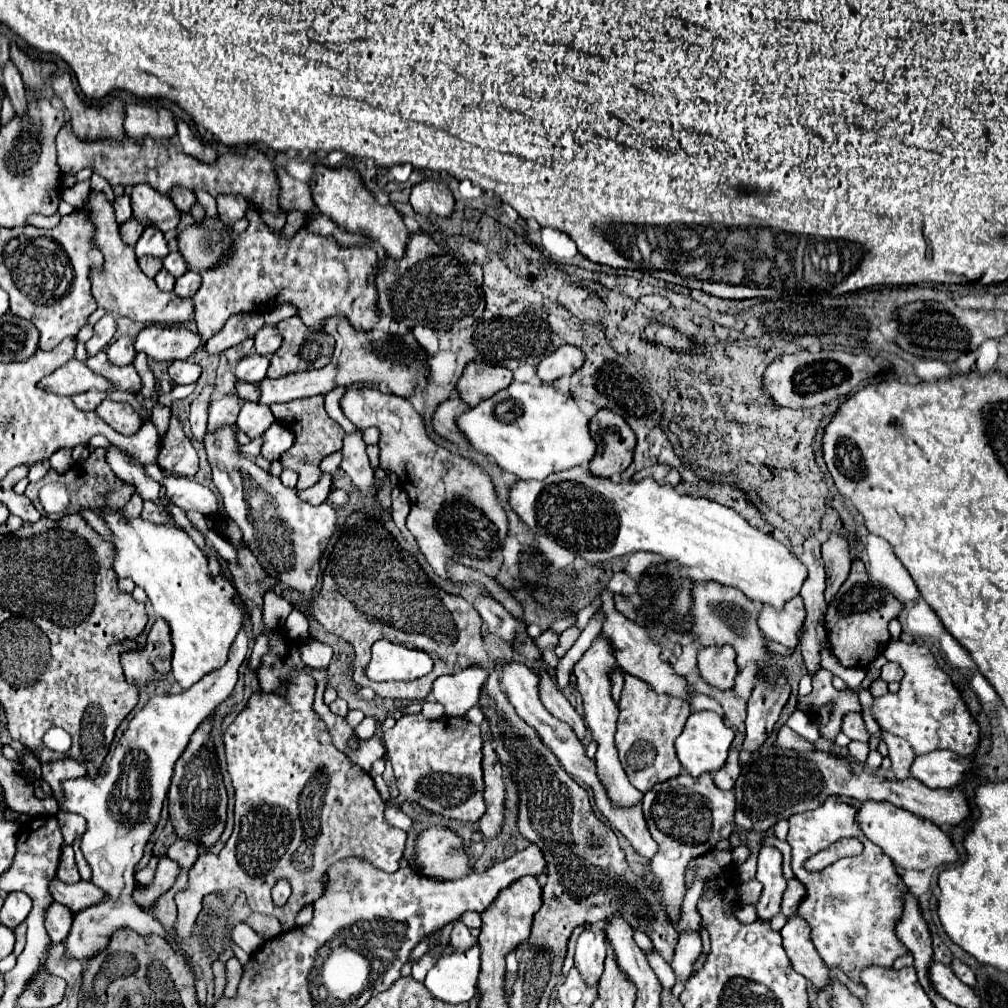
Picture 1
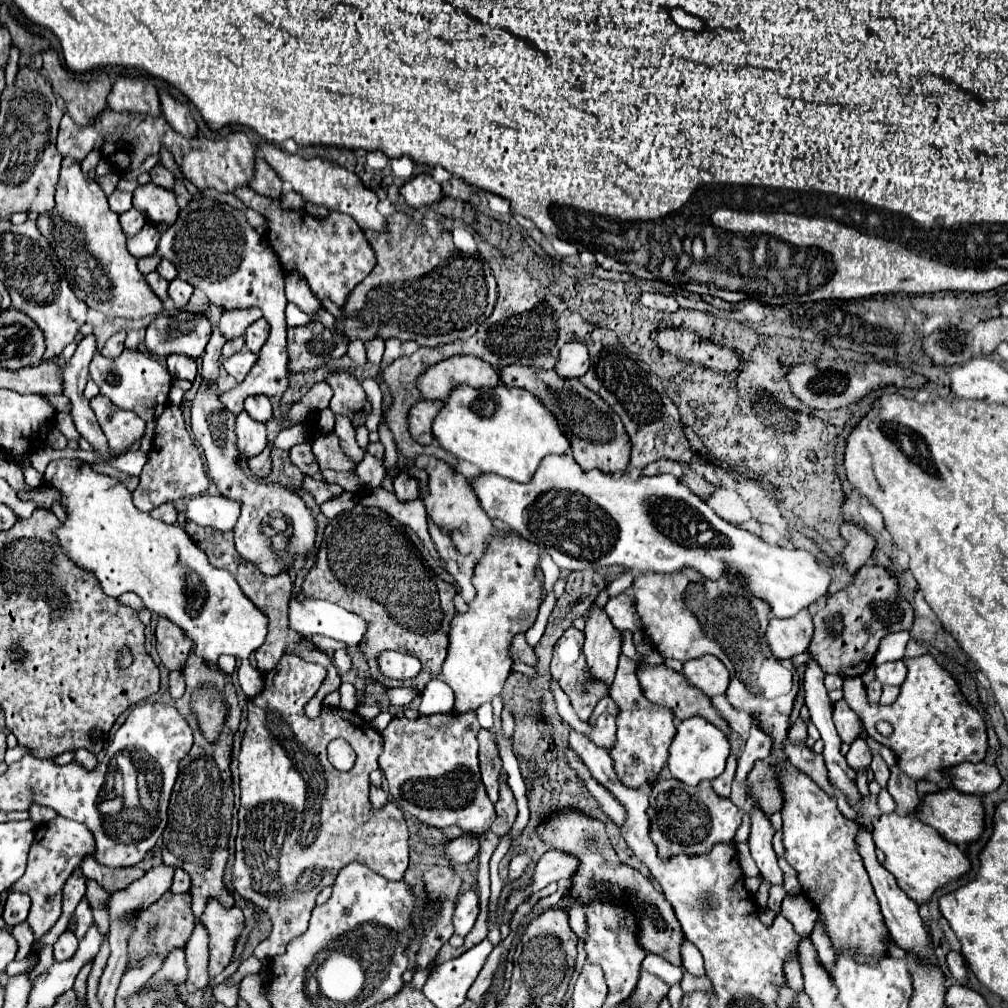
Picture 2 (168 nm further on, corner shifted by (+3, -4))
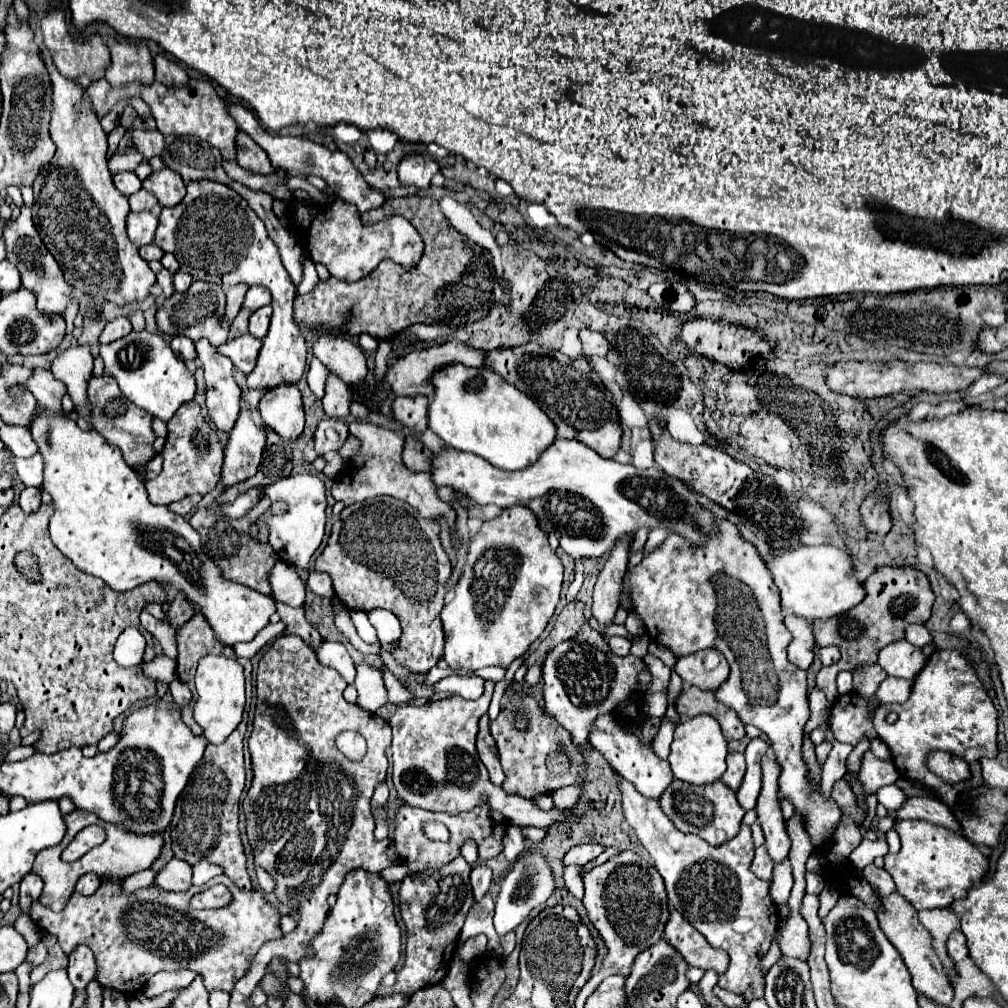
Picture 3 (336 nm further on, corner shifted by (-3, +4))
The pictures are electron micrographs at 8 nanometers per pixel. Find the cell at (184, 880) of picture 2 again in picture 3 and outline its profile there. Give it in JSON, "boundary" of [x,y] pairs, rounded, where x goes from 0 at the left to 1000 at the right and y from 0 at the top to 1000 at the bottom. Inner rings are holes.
{"boundary":[[[200,852],[200,854],[196,854],[196,856],[192,858],[192,866],[198,866],[198,878],[202,878],[202,876],[206,876],[210,870],[222,866],[222,862],[220,862],[218,858],[212,858],[212,856],[206,856],[204,852]]]}

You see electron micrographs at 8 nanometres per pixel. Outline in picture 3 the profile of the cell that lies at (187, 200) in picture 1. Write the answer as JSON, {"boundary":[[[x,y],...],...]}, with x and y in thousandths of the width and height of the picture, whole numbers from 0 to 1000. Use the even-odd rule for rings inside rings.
{"boundary":[[[149,128],[149,130],[133,130],[133,144],[135,148],[145,156],[153,156],[159,154],[163,148],[163,136],[157,128]]]}

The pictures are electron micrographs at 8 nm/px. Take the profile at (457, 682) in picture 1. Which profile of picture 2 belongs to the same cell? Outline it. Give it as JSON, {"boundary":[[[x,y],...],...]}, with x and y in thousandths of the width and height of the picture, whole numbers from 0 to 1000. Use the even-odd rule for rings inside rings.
{"boundary":[[[514,531],[488,535],[470,566],[472,594],[464,606],[452,610],[446,622],[446,644],[438,660],[438,676],[450,686],[450,707],[470,705],[496,689],[508,664],[504,640],[512,628],[520,628],[532,614],[538,598],[538,580],[530,572],[534,541]]]}

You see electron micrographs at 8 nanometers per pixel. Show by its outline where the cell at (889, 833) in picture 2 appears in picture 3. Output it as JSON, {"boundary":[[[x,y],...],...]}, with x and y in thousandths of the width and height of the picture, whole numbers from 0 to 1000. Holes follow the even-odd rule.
{"boundary":[[[891,814],[887,820],[893,828],[893,844],[877,850],[877,862],[885,868],[889,884],[899,890],[909,904],[937,902],[948,892],[956,892],[960,882],[980,864],[980,852],[956,828],[919,814]]]}

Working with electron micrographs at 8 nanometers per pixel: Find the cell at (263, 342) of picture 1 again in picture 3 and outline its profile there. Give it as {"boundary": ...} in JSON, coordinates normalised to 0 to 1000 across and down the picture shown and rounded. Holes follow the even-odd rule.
{"boundary":[[[268,303],[258,305],[256,309],[252,309],[250,314],[248,314],[248,324],[246,324],[246,328],[248,328],[252,334],[260,336],[260,334],[264,332],[264,328],[266,328],[268,313],[270,313],[270,305],[268,305]]]}

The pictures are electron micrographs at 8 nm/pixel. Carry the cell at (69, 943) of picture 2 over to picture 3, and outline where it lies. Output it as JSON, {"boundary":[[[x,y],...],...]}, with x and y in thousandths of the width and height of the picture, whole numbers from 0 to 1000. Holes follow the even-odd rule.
{"boundary":[[[79,938],[71,947],[69,947],[69,957],[67,957],[67,969],[71,977],[81,983],[89,973],[95,971],[95,951],[91,943],[83,938]]]}

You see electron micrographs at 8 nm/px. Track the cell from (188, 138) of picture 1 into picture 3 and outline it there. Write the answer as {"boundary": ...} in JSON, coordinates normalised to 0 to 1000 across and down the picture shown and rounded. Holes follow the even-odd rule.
{"boundary":[[[163,55],[153,57],[153,68],[155,68],[155,80],[163,84],[185,84],[187,82],[187,72],[183,66],[175,61],[165,59]]]}

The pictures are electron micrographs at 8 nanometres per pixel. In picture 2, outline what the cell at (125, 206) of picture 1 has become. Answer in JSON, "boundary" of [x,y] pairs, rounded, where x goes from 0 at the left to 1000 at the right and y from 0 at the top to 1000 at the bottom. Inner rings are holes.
{"boundary":[[[113,189],[109,195],[109,207],[115,211],[115,213],[121,213],[123,209],[127,209],[131,205],[131,193],[129,191],[121,191],[121,189]]]}

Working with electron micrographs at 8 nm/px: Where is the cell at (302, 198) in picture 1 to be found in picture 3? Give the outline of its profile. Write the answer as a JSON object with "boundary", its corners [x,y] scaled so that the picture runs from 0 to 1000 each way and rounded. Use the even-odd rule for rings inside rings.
{"boundary":[[[236,130],[234,134],[234,160],[240,166],[250,168],[252,172],[258,172],[258,174],[268,174],[272,170],[262,148],[256,146],[256,142],[250,140],[242,130]]]}

